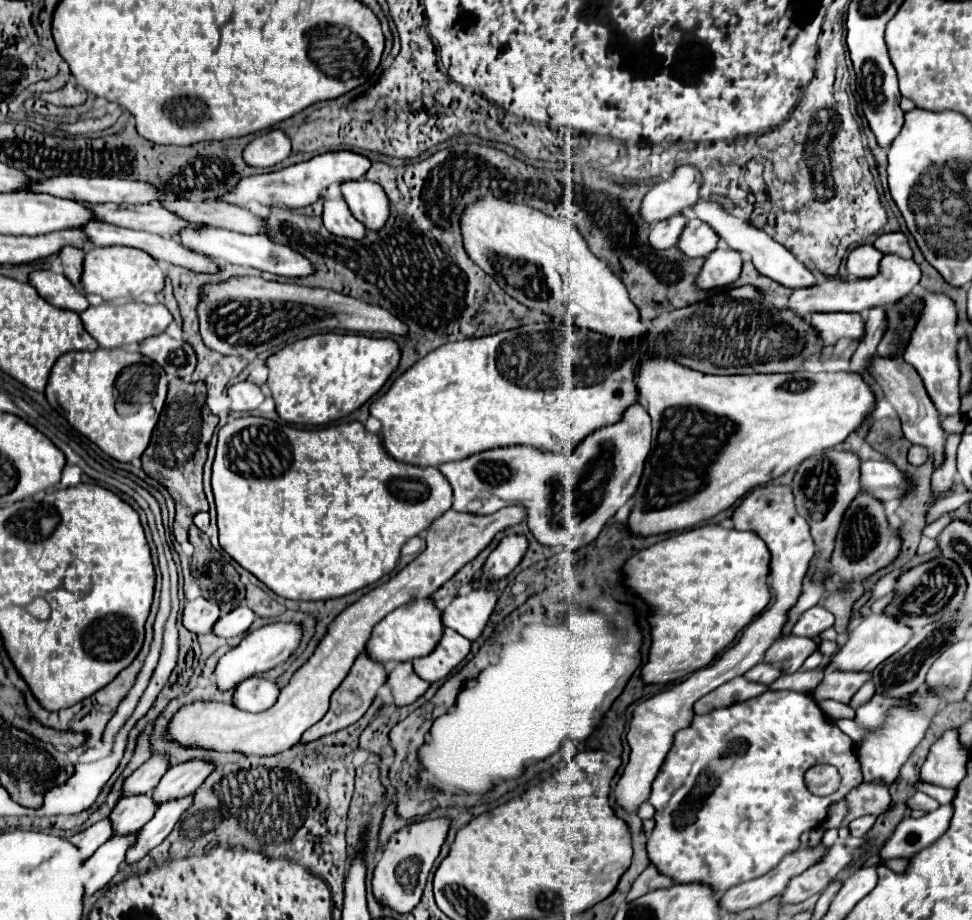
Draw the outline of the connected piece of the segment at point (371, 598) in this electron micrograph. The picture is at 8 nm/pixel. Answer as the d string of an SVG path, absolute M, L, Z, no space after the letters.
M506 506L494 514L478 516L470 512L454 512L448 510L426 532L426 550L410 562L404 570L392 576L388 582L376 586L368 594L364 594L358 602L348 606L328 628L328 634L320 642L314 656L292 676L290 684L282 688L278 702L266 712L246 712L234 708L230 704L220 702L196 702L182 708L168 730L168 738L186 744L186 746L204 746L214 750L240 750L252 756L278 754L280 750L296 744L302 734L314 726L330 708L332 692L342 684L348 676L354 660L362 654L366 642L372 636L372 628L392 610L402 604L408 604L416 598L428 598L434 590L438 590L446 580L450 580L464 564L476 558L496 536L496 532L514 526L526 520L526 512L522 506Z

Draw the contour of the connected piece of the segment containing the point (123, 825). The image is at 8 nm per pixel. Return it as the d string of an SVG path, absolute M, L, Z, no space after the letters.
M134 794L122 798L110 814L110 820L114 820L114 834L130 834L140 830L156 810L158 802L152 798L152 794Z

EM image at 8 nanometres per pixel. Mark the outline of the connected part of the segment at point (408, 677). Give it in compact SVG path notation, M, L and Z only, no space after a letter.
M400 662L390 670L388 682L392 684L392 696L398 706L412 704L416 698L420 698L428 688L430 682L422 680L416 672L412 662Z

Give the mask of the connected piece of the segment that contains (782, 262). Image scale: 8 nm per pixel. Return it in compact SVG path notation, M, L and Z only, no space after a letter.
M700 200L700 202L694 206L694 212L696 212L696 216L698 216L702 222L710 224L710 226L716 230L716 234L718 234L720 238L724 238L734 250L738 250L738 252L742 252L746 258L750 258L750 262L756 266L756 270L758 270L760 274L764 274L764 276L772 278L774 282L778 282L778 284L782 284L782 286L786 286L786 288L792 288L792 290L796 290L796 288L812 288L812 286L818 284L816 276L814 276L802 262L798 262L782 244L778 244L776 240L772 240L772 238L770 238L768 234L764 234L762 230L758 230L758 228L754 228L752 224L748 224L746 220L742 220L742 218L738 218L738 216L732 216L732 214L726 212L722 206L718 206L718 204L714 204L714 202Z

